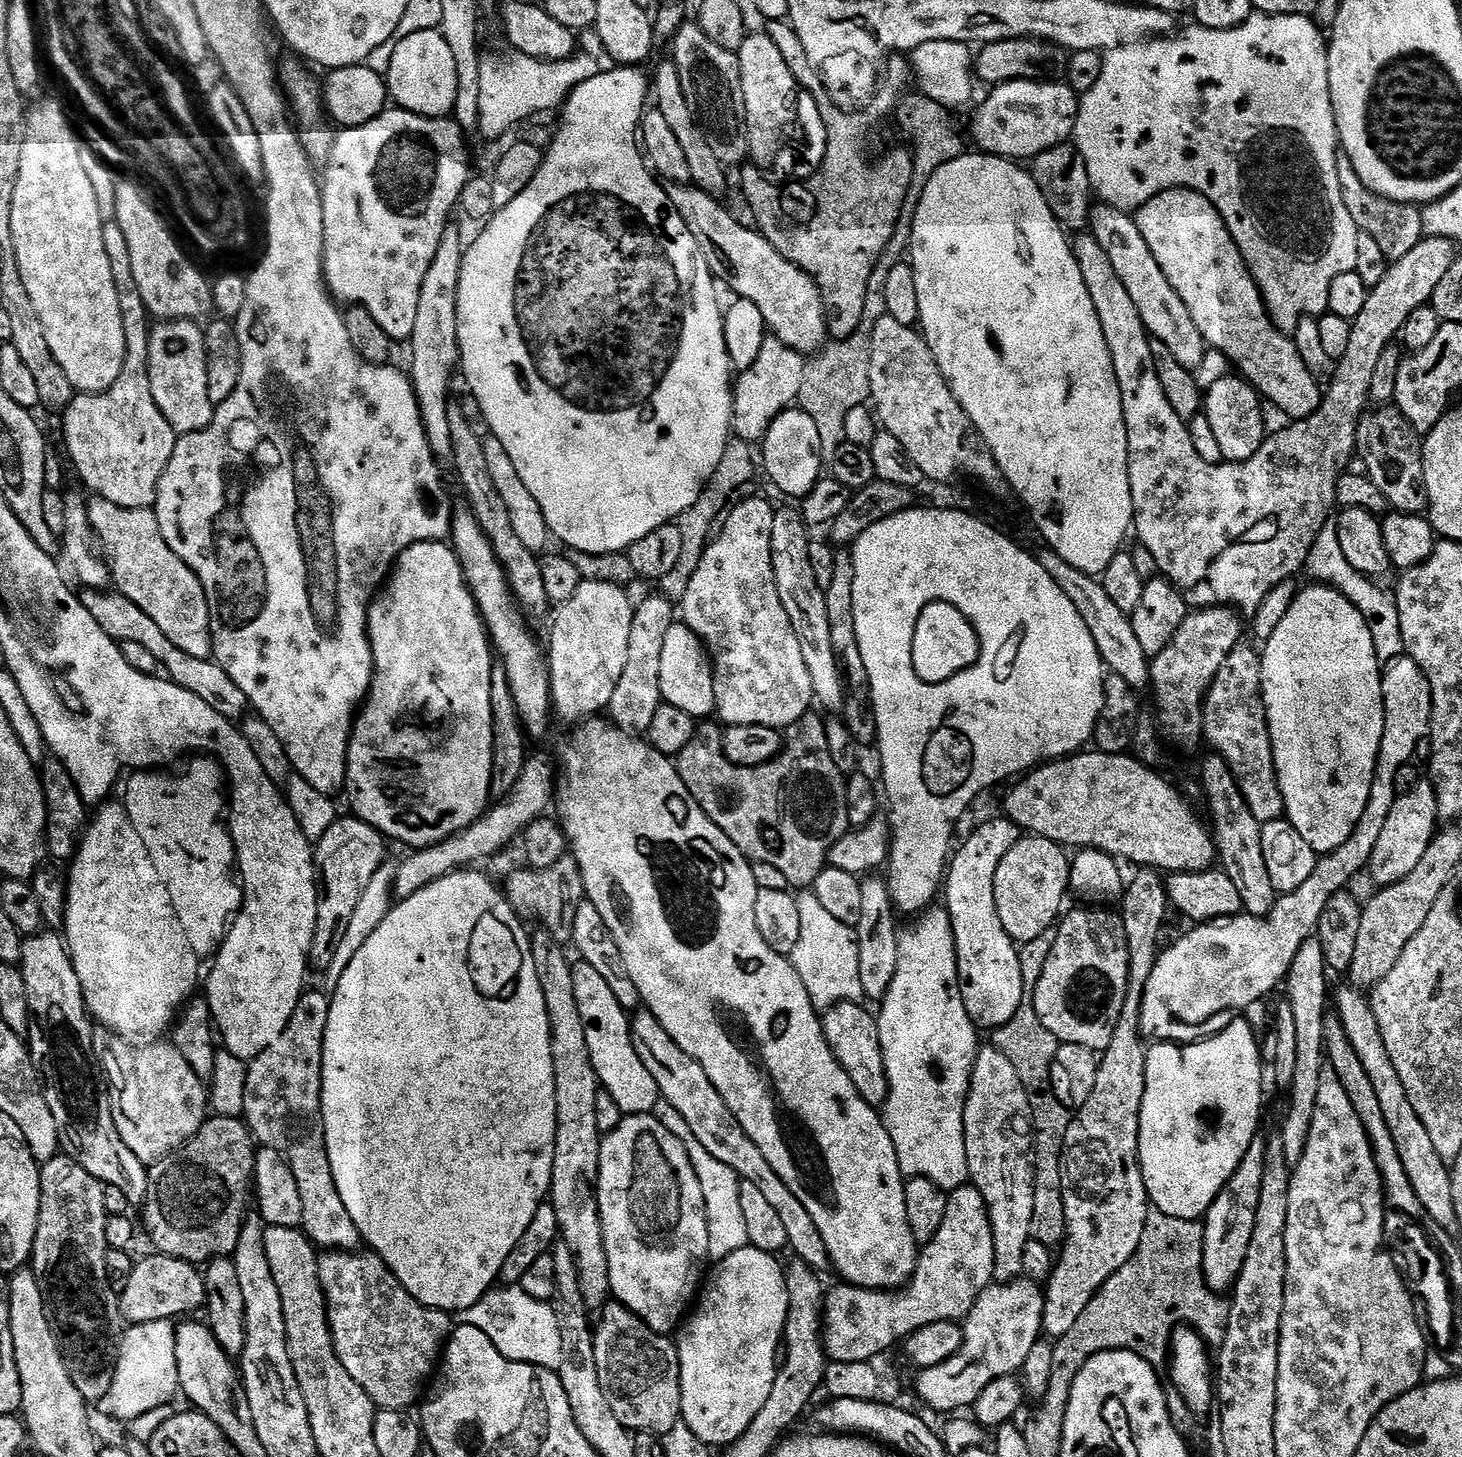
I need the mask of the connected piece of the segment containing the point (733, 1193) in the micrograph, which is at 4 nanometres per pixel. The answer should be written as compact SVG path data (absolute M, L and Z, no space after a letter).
M664 1099L659 1100L656 1103L654 1115L658 1122L662 1122L662 1126L666 1126L666 1130L670 1130L670 1134L674 1134L674 1138L678 1138L682 1142L682 1146L686 1146L686 1154L690 1154L690 1162L694 1166L694 1174L698 1174L698 1182L702 1186L702 1198L706 1198L706 1222L710 1230L709 1261L722 1261L730 1254L734 1254L734 1250L749 1247L746 1221L743 1218L742 1205L738 1199L740 1175L734 1170L730 1170L730 1166L718 1162L718 1158L714 1158L714 1154L707 1152L706 1146L702 1146L702 1142L698 1142L698 1138L694 1138L694 1134L690 1134L690 1126L686 1126L686 1118L682 1118L682 1114L678 1114L678 1110L674 1110L674 1106L670 1106L670 1102L666 1102Z

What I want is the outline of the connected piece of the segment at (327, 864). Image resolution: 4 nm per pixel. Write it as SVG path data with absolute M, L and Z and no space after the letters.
M355 815L337 818L320 840L314 844L314 859L318 877L318 922L314 926L314 942L308 955L309 965L317 968L317 973L324 973L334 962L334 954L346 934L346 926L350 926L350 917L358 907L358 898L362 898L362 890L370 886L370 878L385 863L385 837L374 826L365 820L356 819Z

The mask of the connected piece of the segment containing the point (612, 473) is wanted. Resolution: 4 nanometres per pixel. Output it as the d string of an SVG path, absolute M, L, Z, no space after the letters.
M612 66L607 70L601 70L597 76L590 78L590 82L582 82L582 86L574 89L567 100L562 105L560 116L560 129L556 132L556 137L552 140L552 145L546 148L546 155L538 174L510 202L510 206L499 209L491 220L483 225L484 228L476 236L473 244L467 245L464 261L460 267L460 281L458 282L458 342L460 343L460 363L459 367L464 368L464 380L468 383L467 391L478 400L482 414L485 415L489 424L491 435L502 442L506 449L506 454L510 454L510 462L518 469L518 475L522 478L522 483L526 485L526 490L534 494L534 502L542 506L542 514L548 523L548 529L552 531L553 537L565 544L565 549L573 552L585 552L586 554L610 554L611 552L627 553L628 547L638 538L646 538L650 530L658 530L658 526L671 524L702 494L702 490L708 485L708 480L718 470L718 462L722 462L722 454L726 450L728 441L733 435L733 385L734 369L730 362L730 354L726 350L726 338L724 337L724 312L720 300L716 297L717 281L714 279L710 269L706 266L706 258L702 258L702 250L698 250L698 242L694 242L694 234L686 230L686 222L682 222L682 214L670 202L665 185L654 175L651 167L646 163L646 157L638 143L638 129L640 121L646 111L646 105L650 100L650 80L647 75L640 73L641 69L636 66Z

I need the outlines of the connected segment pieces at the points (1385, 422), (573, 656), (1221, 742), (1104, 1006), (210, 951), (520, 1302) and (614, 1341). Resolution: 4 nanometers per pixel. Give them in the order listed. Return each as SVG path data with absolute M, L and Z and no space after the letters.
M1389 406L1387 408L1376 408L1365 411L1358 426L1356 435L1356 456L1364 463L1363 471L1374 482L1382 494L1386 494L1386 502L1389 509L1398 512L1411 512L1420 514L1428 507L1428 491L1424 485L1424 446L1421 433L1416 431L1416 427L1401 414L1399 408Z
M581 580L578 590L574 590L574 598L570 598L564 604L555 609L556 617L552 620L552 637L546 640L546 659L548 662L548 677L550 678L550 690L552 691L552 710L555 719L565 720L571 726L579 725L585 720L599 717L607 709L610 698L614 698L614 690L618 687L618 678L622 678L622 670L626 666L626 653L630 643L630 622L634 611L634 600L627 596L625 589L618 584L608 582L594 582L593 580Z
M1238 646L1222 662L1222 668L1214 678L1204 698L1203 739L1215 755L1228 765L1242 790L1242 798L1261 825L1269 824L1284 816L1284 799L1278 786L1272 739L1264 700L1260 696L1262 666L1257 649Z
M1080 906L1077 912L1066 916L1055 929L1050 958L1046 958L1046 966L1036 980L1032 1005L1042 1026L1060 1044L1086 1046L1091 1052L1102 1054L1110 1046L1110 1038L1114 1038L1114 1026L1126 998L1126 930L1112 910Z
M204 754L197 755L188 762L188 769L177 776L167 776L167 771L164 770L133 771L129 775L132 777L123 781L125 784L122 803L134 830L138 830L138 838L146 842L148 856L154 862L162 882L168 885L174 914L178 922L182 922L182 930L186 930L186 938L194 954L201 958L212 958L220 951L220 945L224 943L229 927L240 911L244 902L244 890L234 875L238 865L233 833L229 829L227 832L220 821L220 815L224 812L224 796L226 800L226 773L215 759Z
M500 1286L466 1310L455 1313L456 1324L478 1326L507 1360L558 1370L562 1366L562 1334L551 1303L530 1298L519 1286Z
M609 1302L600 1309L594 1320L594 1366L598 1366L598 1382L610 1410L618 1417L618 1422L633 1433L651 1432L662 1438L675 1424L681 1423L680 1407L682 1390L680 1389L680 1350L672 1344L667 1335L650 1330L633 1314L625 1304Z

